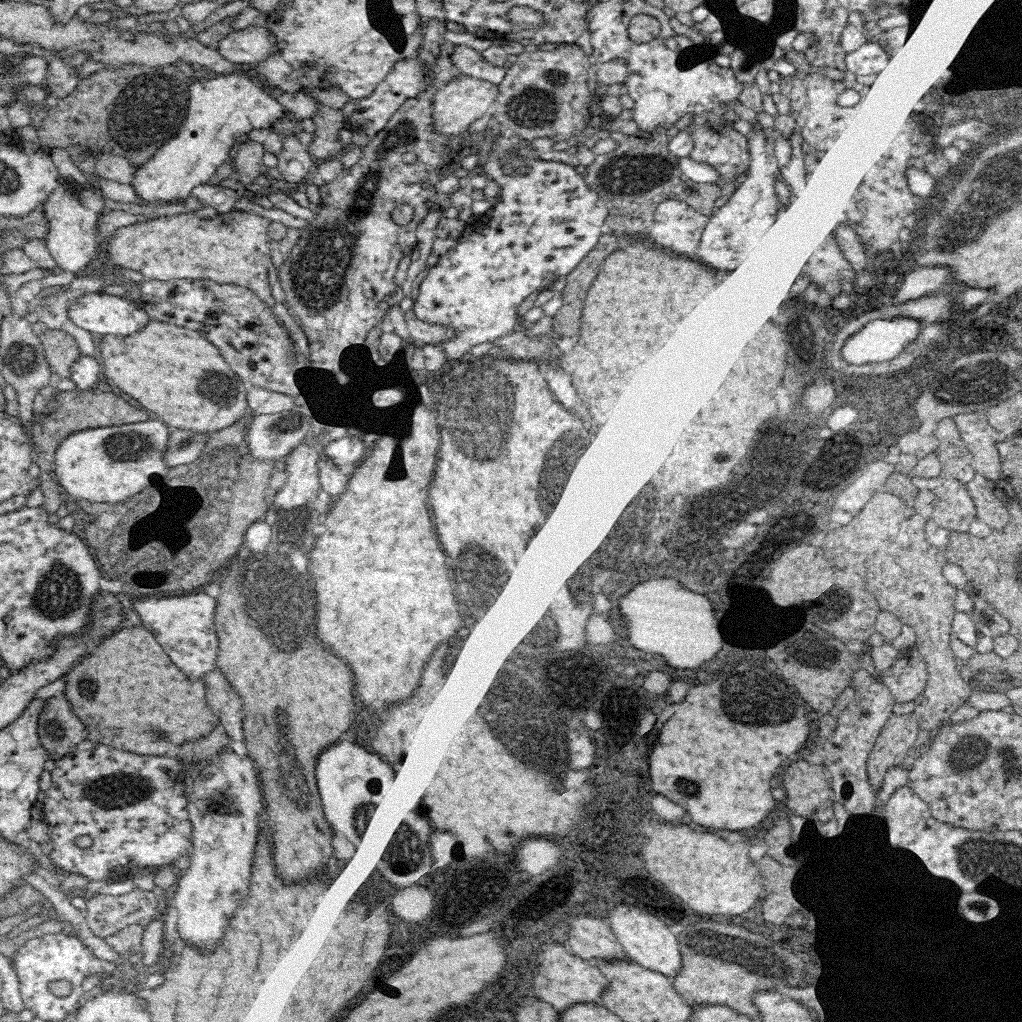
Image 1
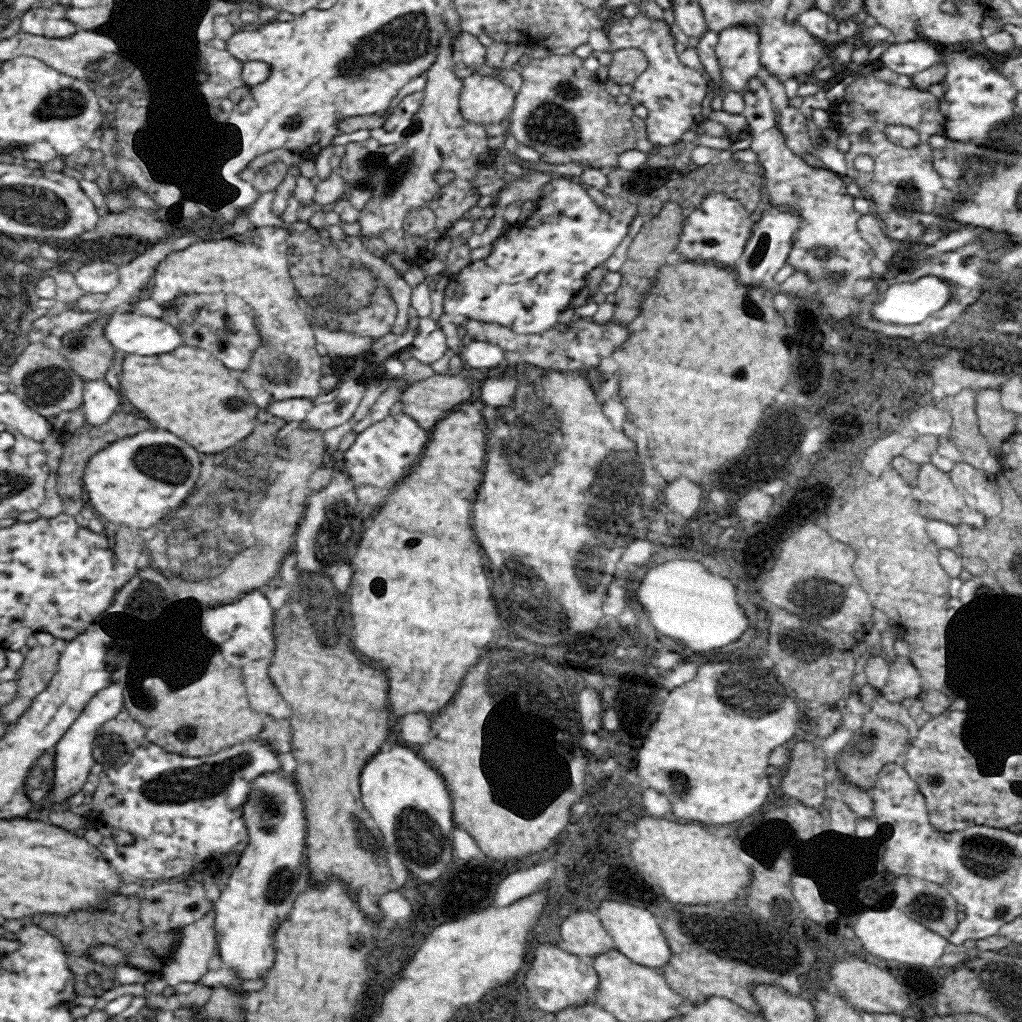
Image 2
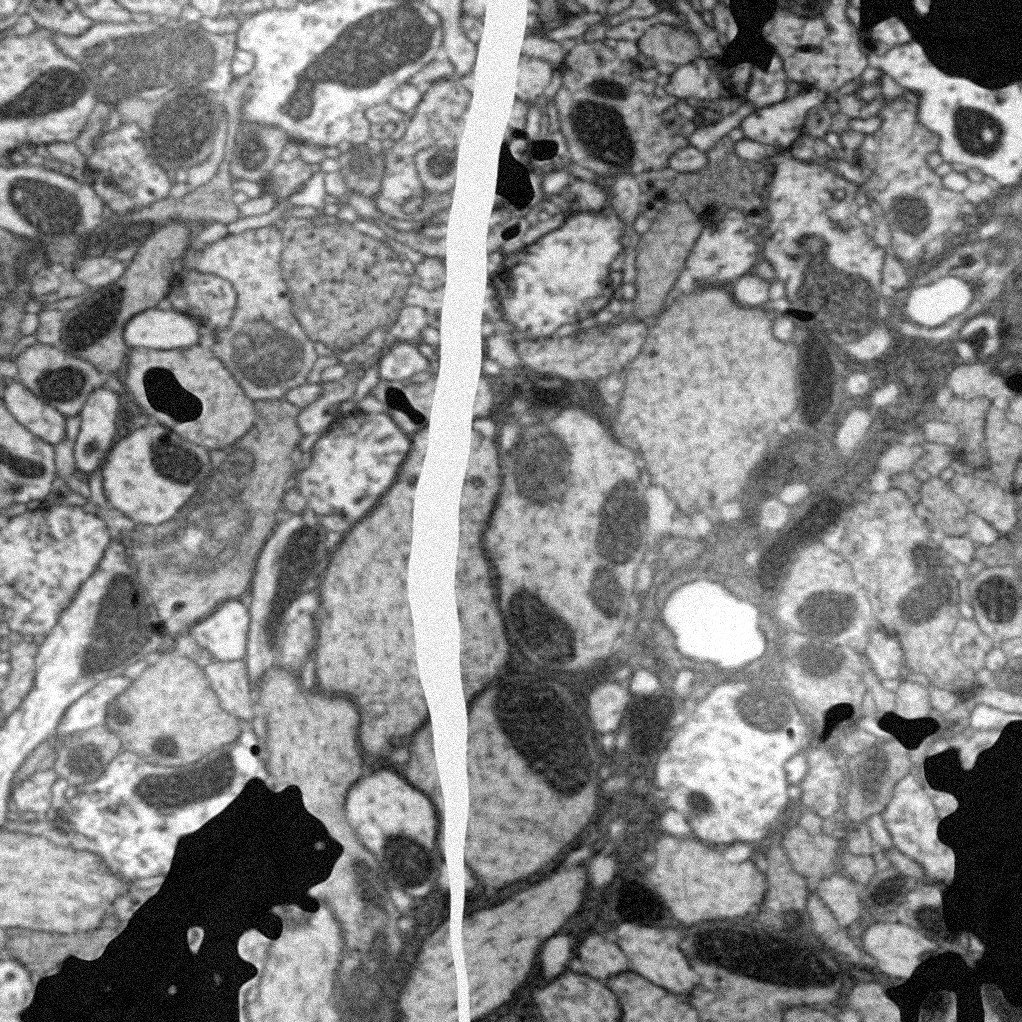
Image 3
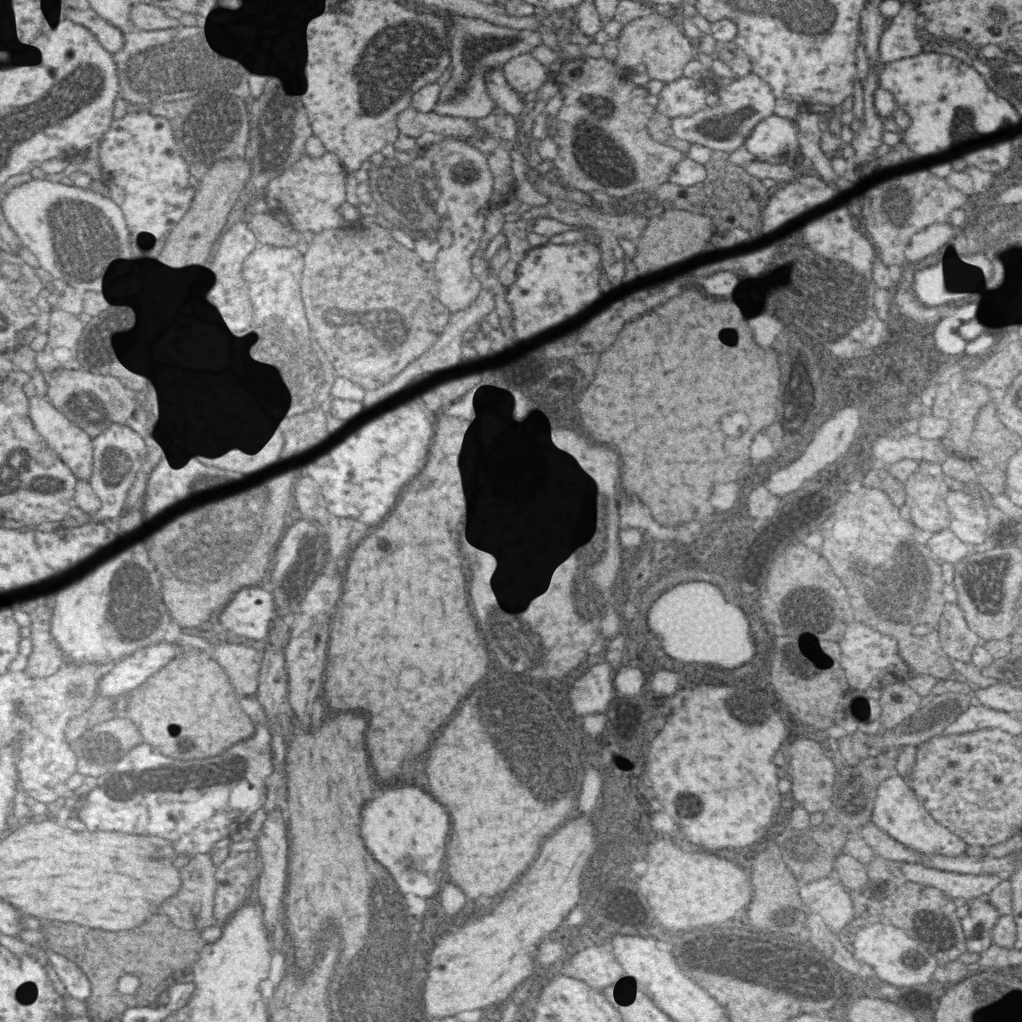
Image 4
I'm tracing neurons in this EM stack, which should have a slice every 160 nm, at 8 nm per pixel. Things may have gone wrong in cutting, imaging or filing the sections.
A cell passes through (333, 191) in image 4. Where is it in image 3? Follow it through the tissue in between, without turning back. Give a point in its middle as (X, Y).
(286, 179)

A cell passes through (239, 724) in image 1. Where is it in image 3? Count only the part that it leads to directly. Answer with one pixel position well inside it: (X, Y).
(229, 680)

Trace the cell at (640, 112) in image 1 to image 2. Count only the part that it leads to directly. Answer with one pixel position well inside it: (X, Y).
(674, 94)

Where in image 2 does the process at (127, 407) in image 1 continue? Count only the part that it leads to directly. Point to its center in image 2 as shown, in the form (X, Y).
(77, 452)

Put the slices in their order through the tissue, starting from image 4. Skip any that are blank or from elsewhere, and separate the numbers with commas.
4, 3, 2, 1

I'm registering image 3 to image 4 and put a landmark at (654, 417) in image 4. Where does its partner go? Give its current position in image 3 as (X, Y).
(679, 433)

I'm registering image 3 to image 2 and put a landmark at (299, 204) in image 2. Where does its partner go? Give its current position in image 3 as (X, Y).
(294, 194)

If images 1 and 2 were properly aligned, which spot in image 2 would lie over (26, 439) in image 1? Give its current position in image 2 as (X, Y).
(40, 452)

